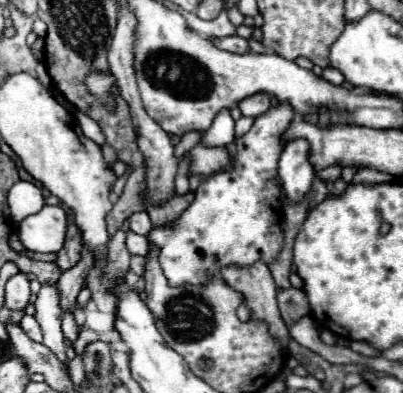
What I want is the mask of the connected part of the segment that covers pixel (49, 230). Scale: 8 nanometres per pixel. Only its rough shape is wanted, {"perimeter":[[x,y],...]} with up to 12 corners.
{"perimeter":[[44,206],[16,224],[32,252],[58,252],[68,218]]}

